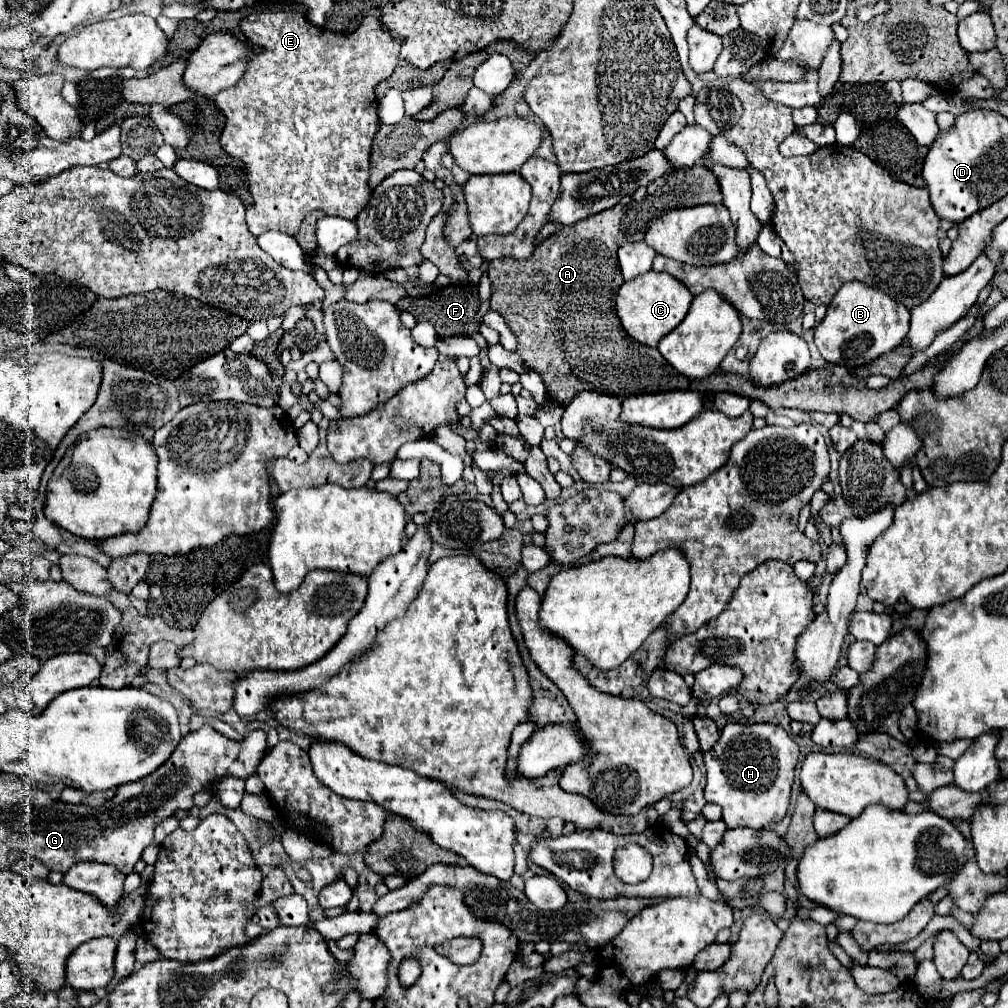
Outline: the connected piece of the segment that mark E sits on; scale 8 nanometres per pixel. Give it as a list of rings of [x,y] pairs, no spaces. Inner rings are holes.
[[[278,11],[278,13],[252,13],[244,19],[244,35],[252,45],[252,57],[246,63],[246,73],[244,77],[232,87],[226,89],[222,93],[216,95],[216,105],[218,109],[224,113],[226,117],[226,125],[224,131],[220,135],[220,145],[222,149],[244,163],[246,167],[246,179],[248,179],[248,191],[254,197],[254,205],[250,205],[246,209],[246,223],[250,227],[252,235],[262,235],[266,231],[280,231],[286,233],[290,237],[294,237],[300,231],[300,223],[302,219],[314,211],[314,209],[322,209],[326,215],[336,215],[336,217],[344,217],[344,219],[356,219],[356,215],[366,207],[366,203],[370,201],[370,193],[372,189],[368,187],[368,169],[370,169],[370,143],[374,133],[380,127],[378,121],[378,103],[374,97],[374,87],[382,81],[388,79],[394,71],[394,67],[398,65],[400,59],[400,41],[394,39],[388,31],[382,29],[380,21],[376,17],[364,17],[362,25],[350,33],[350,35],[338,35],[332,31],[326,31],[322,27],[312,25],[306,15],[302,13],[294,13],[294,11]]]

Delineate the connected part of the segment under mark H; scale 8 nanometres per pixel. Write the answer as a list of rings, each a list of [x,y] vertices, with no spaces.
[[[728,723],[722,729],[712,753],[708,751],[704,755],[704,765],[708,769],[704,797],[708,803],[722,807],[722,821],[726,823],[726,829],[762,829],[786,815],[798,755],[798,745],[778,725]]]

